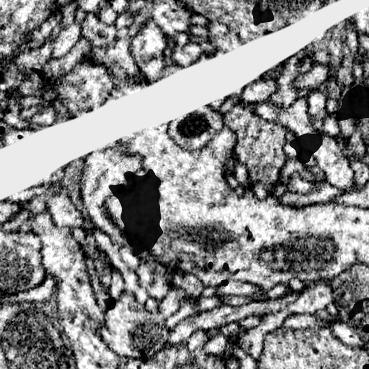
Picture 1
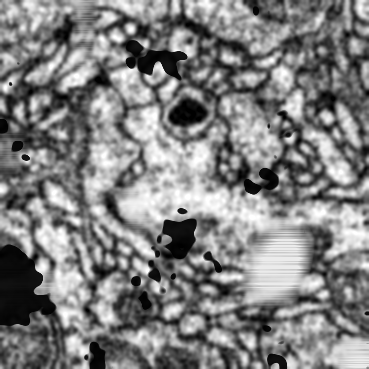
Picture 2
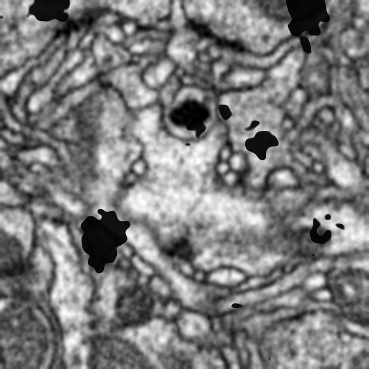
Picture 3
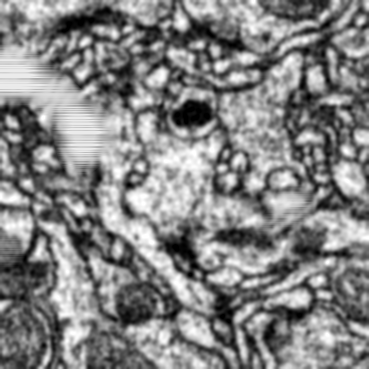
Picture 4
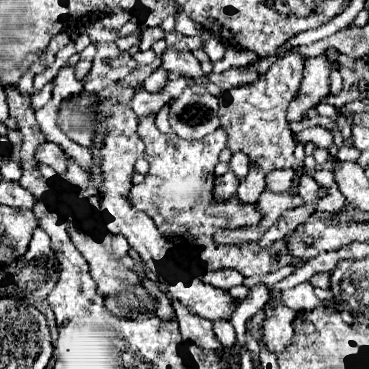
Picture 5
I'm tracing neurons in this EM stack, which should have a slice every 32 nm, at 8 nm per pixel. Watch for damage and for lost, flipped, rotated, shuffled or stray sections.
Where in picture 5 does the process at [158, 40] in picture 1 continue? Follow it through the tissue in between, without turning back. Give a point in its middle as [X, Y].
[155, 83]

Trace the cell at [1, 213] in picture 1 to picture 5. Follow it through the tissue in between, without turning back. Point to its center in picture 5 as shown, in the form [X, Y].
[9, 194]

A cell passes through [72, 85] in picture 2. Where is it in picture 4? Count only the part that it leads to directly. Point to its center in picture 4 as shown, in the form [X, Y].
[83, 73]

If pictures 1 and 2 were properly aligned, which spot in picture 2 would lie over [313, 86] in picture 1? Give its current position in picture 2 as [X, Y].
[308, 78]

